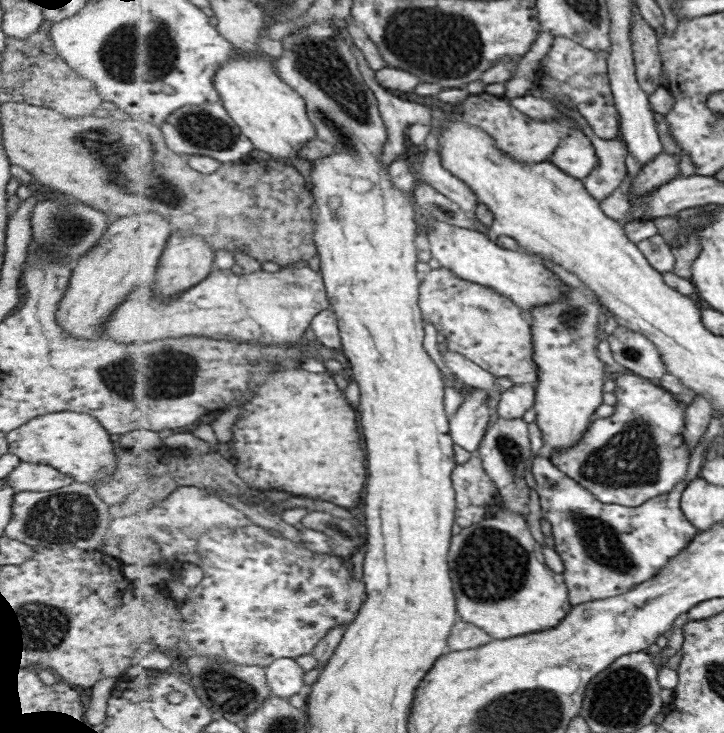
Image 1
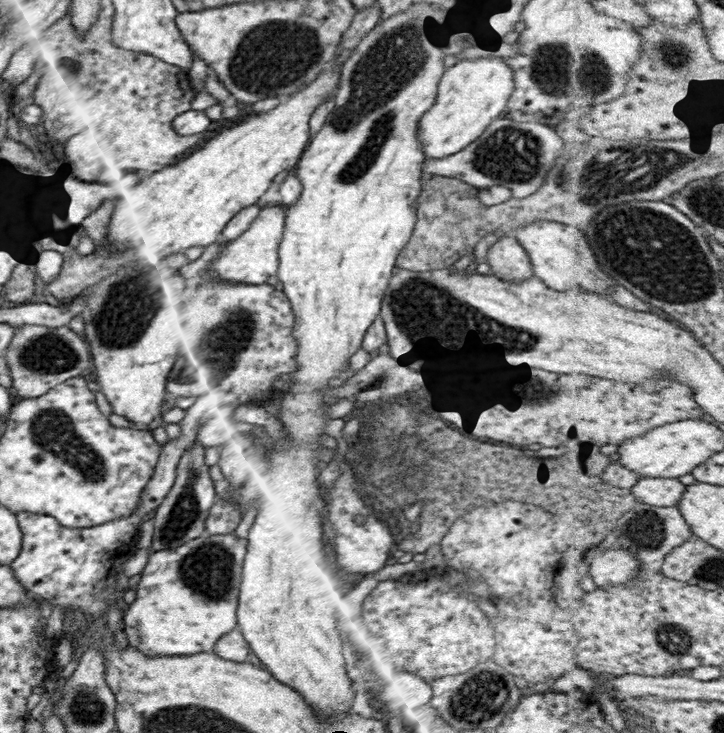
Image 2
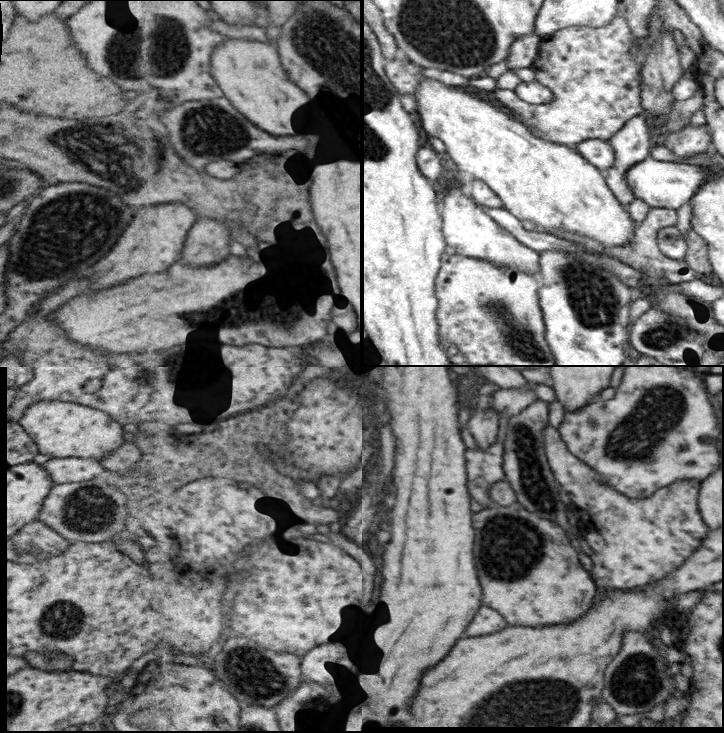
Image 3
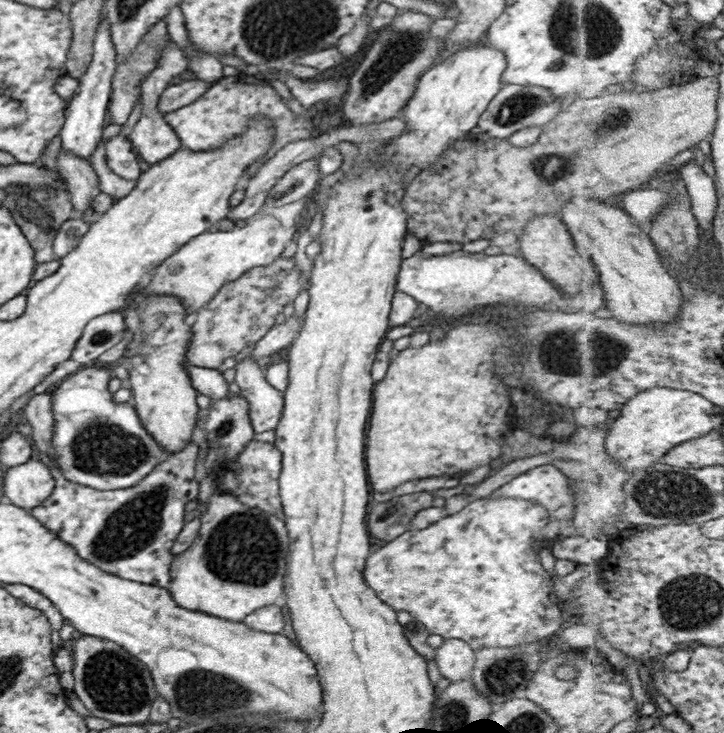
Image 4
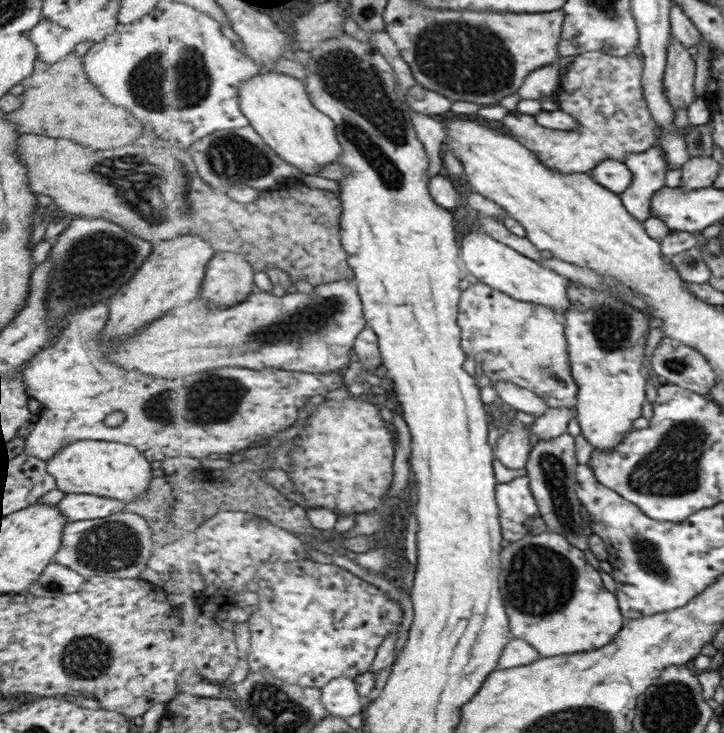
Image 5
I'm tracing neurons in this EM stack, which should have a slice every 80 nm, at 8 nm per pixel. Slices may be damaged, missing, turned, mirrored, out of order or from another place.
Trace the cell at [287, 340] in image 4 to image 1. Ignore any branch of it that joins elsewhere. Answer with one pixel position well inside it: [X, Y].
[469, 373]

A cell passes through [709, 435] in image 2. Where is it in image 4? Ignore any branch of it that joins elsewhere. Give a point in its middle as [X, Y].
[652, 423]

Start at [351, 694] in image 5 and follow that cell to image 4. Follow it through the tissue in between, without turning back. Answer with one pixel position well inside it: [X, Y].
[454, 660]

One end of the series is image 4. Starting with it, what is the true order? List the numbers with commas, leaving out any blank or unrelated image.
4, 1, 5, 3, 2

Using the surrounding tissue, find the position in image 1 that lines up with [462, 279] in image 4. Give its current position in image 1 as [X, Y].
[263, 301]

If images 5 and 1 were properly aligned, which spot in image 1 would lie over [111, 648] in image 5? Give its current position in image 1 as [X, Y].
[64, 617]

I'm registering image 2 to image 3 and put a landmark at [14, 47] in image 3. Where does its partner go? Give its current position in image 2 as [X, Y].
[706, 68]

